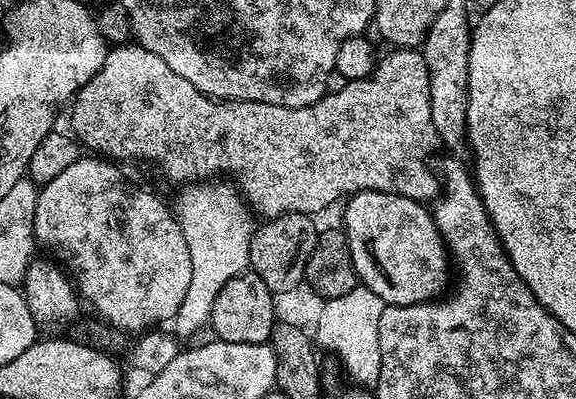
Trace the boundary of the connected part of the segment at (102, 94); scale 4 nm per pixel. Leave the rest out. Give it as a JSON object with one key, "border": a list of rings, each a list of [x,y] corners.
{"border":[[[126,44],[113,46],[109,55],[103,60],[103,68],[83,84],[83,88],[77,91],[72,103],[73,111],[69,114],[69,126],[74,138],[86,151],[97,156],[104,156],[109,160],[120,160],[122,163],[133,162],[157,162],[157,166],[176,184],[197,184],[202,180],[213,180],[218,176],[228,176],[235,183],[242,199],[247,203],[250,211],[262,219],[278,218],[281,214],[307,214],[315,215],[321,208],[333,203],[340,203],[348,199],[350,194],[358,194],[364,190],[371,192],[387,192],[395,196],[407,196],[411,200],[422,204],[429,204],[441,193],[442,183],[438,175],[429,167],[429,157],[433,149],[438,149],[439,139],[435,132],[435,124],[431,120],[431,90],[429,88],[429,73],[427,64],[423,60],[420,49],[417,48],[393,48],[390,54],[380,59],[371,74],[354,82],[346,82],[343,88],[331,90],[315,100],[315,104],[303,108],[287,108],[279,104],[263,104],[262,102],[240,102],[226,98],[209,98],[203,92],[199,92],[188,80],[183,80],[179,72],[174,72],[165,61],[159,60],[155,52],[151,52],[140,44]]]}

